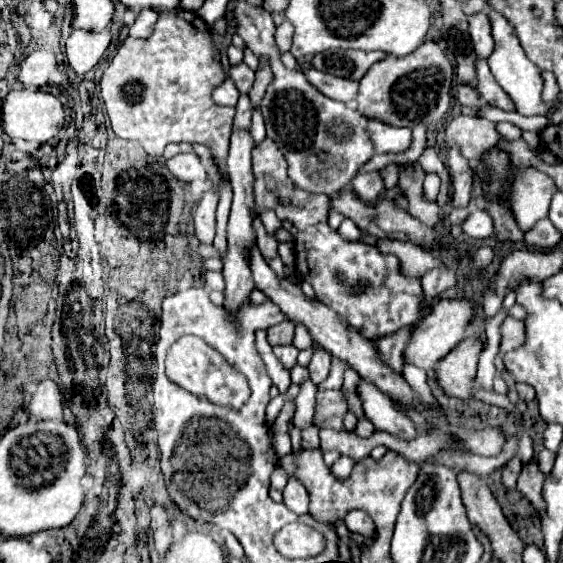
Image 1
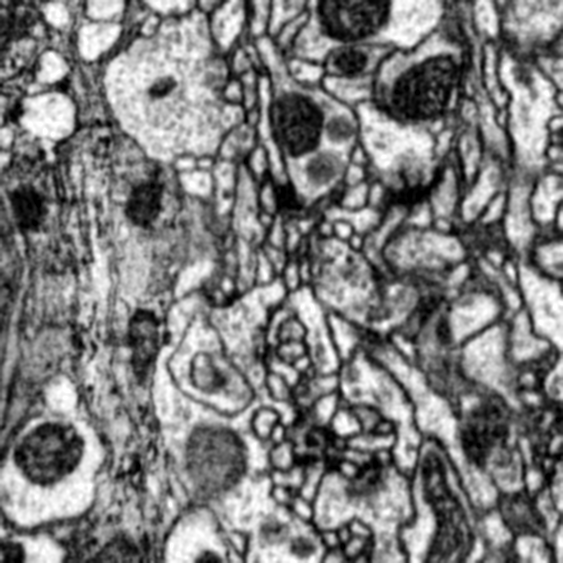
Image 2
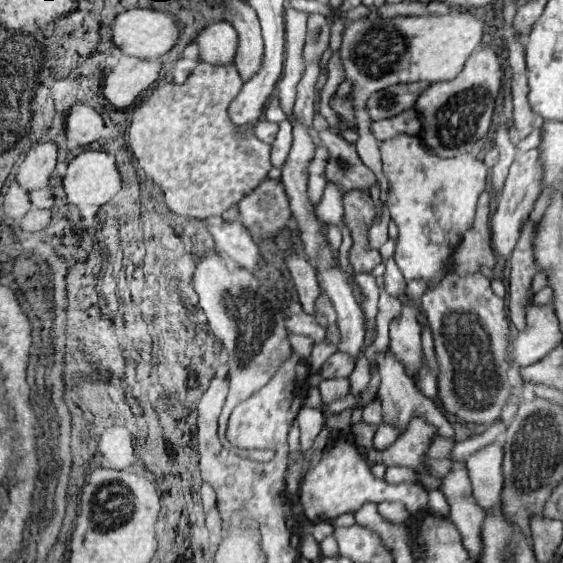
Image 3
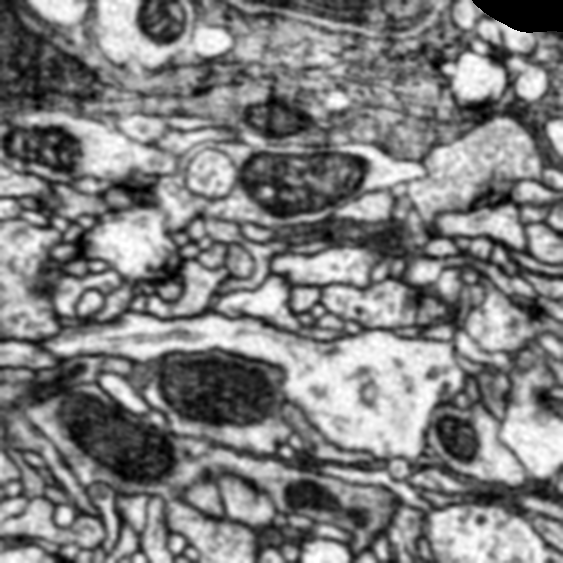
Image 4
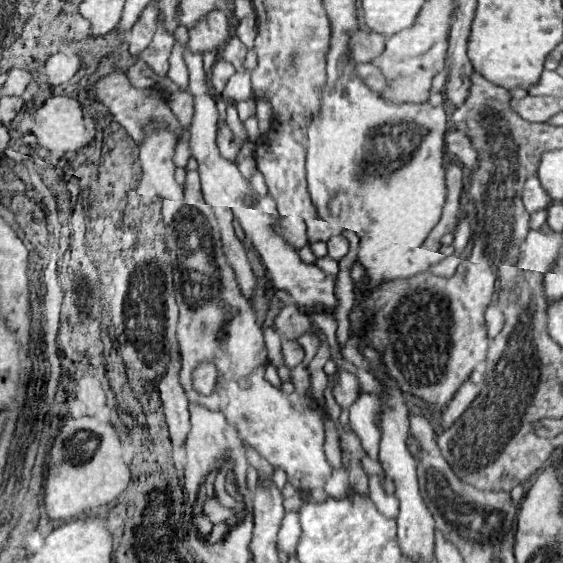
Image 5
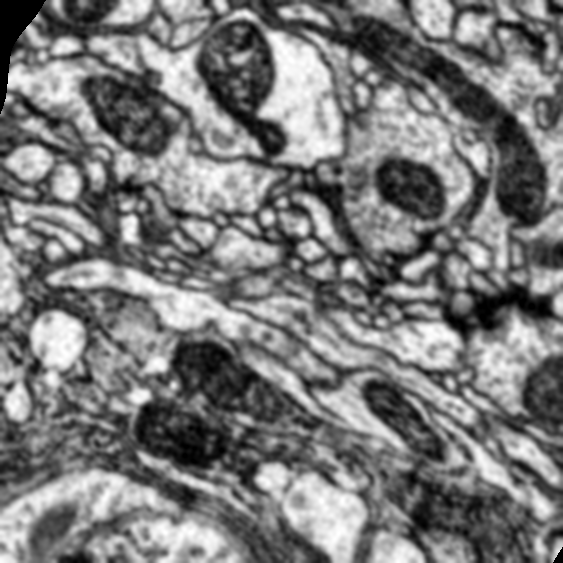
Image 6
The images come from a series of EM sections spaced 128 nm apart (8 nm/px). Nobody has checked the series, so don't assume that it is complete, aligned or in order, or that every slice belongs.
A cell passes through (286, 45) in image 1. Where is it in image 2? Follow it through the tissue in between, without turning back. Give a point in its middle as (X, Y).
(290, 32)

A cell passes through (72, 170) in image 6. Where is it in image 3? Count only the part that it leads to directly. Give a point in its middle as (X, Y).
(245, 19)

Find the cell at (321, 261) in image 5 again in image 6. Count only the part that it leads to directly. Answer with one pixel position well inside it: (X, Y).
(296, 223)

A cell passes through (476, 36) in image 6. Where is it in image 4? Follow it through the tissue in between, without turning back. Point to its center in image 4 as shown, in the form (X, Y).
(204, 496)

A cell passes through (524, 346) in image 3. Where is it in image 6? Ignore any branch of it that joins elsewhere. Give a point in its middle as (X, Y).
(433, 12)

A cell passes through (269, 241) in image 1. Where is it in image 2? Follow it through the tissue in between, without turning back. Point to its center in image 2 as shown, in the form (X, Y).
(279, 257)

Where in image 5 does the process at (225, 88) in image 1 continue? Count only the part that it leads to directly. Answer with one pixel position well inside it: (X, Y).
(222, 72)

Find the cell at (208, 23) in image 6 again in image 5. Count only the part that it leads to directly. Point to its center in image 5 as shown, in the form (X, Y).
(377, 82)

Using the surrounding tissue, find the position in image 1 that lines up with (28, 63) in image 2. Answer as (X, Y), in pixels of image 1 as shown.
(28, 63)

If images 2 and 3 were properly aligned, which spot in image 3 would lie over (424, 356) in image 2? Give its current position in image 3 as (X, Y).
(465, 394)

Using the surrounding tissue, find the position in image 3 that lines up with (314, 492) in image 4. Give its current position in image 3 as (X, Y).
(536, 250)

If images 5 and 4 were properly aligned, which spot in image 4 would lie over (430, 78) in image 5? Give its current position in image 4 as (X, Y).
(454, 468)

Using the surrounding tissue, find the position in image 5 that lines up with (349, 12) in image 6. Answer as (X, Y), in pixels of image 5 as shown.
(505, 196)

